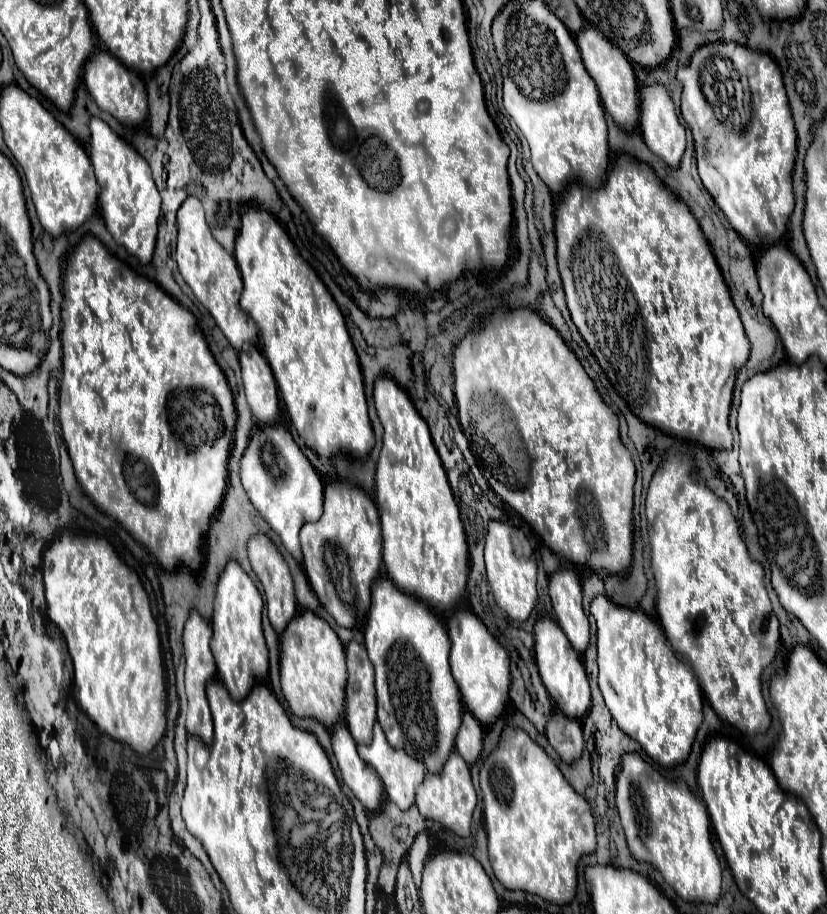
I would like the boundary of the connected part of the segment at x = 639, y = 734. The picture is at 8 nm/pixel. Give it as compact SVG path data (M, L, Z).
M605 595L591 601L591 615L597 623L597 661L599 661L599 689L617 721L617 725L633 737L643 751L659 765L673 767L687 761L697 729L703 721L703 693L693 669L679 661L663 635L663 629L639 609L629 609L613 603Z

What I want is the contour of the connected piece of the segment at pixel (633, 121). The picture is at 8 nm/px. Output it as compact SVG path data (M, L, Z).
M587 27L577 35L577 45L585 63L587 73L593 77L601 103L605 111L611 115L611 119L625 131L637 129L639 123L639 91L637 91L637 79L633 65L627 61L627 57L621 53L621 49L615 49L609 39L603 37L603 33L597 33L597 29Z

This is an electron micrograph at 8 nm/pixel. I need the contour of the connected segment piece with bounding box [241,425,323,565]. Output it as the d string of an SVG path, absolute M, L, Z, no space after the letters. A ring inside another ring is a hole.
M283 425L261 427L253 433L249 441L249 453L241 459L241 481L261 517L279 535L285 549L301 565L301 545L299 529L307 521L315 521L323 513L323 483L293 435Z

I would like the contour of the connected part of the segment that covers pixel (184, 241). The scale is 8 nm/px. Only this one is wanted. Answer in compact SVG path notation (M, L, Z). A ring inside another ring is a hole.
M187 197L183 201L183 205L179 207L177 229L179 229L177 249L175 249L177 267L179 267L179 273L183 275L185 283L191 287L193 295L197 297L197 301L203 307L207 307L207 311L213 315L215 323L219 325L219 329L223 331L223 335L227 337L227 341L231 343L231 347L235 351L241 351L247 343L255 343L257 333L259 333L257 325L255 325L255 321L249 321L247 313L239 305L239 293L243 289L243 279L239 275L239 267L233 259L233 255L229 255L211 235L211 229L205 221L203 207L197 201L197 197Z

